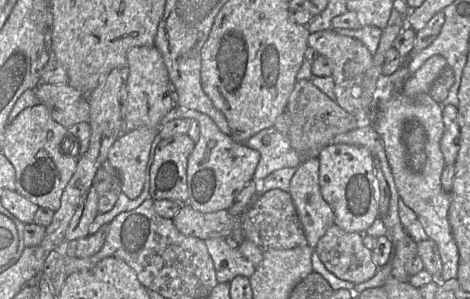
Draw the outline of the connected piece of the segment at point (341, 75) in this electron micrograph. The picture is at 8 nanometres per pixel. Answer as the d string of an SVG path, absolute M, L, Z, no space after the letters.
M333 28L310 33L308 46L314 48L321 56L325 56L329 60L337 104L354 116L361 116L361 82L373 60L373 55L368 48L361 41L339 34Z

